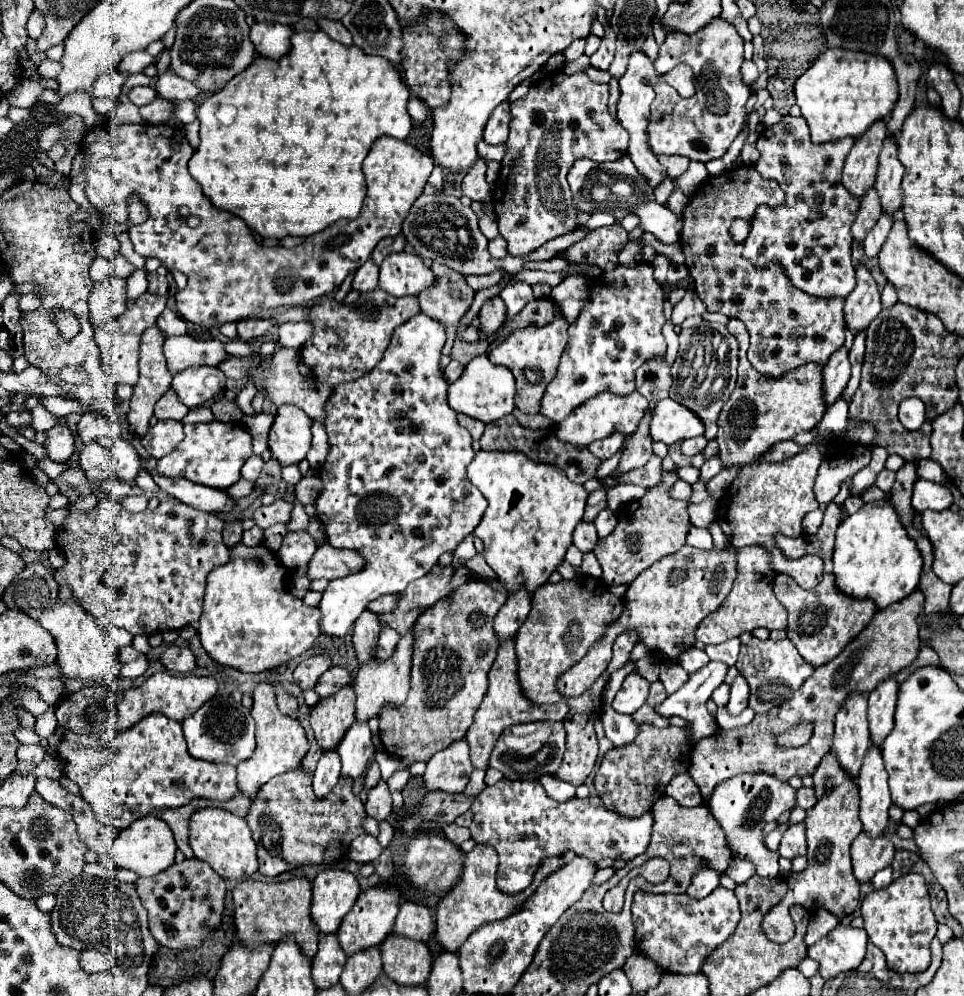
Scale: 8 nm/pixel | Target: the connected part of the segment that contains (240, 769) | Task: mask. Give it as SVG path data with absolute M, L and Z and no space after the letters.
M257 682L253 690L253 708L251 716L255 720L255 736L257 736L257 748L249 760L243 760L237 764L237 782L239 790L245 792L247 796L253 796L265 782L269 782L273 776L295 770L305 752L309 750L303 726L285 714L279 712L275 704L275 692L269 682Z

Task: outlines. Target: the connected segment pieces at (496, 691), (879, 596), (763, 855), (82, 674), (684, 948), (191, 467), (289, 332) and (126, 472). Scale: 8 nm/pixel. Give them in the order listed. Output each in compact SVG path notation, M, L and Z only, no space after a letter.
M509 638L501 644L497 660L493 662L493 668L489 670L489 690L481 702L481 706L475 712L475 720L471 724L471 728L467 730L465 738L469 742L471 748L471 762L475 768L487 768L487 758L497 742L497 738L503 734L505 728L513 726L513 724L521 724L521 722L535 722L535 720L563 720L566 718L569 707L564 702L555 704L555 708L545 708L539 706L535 702L531 702L519 684L517 678L517 654L515 654L515 638Z
M891 500L867 502L859 512L843 518L837 528L833 572L841 592L855 598L871 598L877 608L899 602L909 596L923 570L923 556L917 542L907 534Z
M745 772L733 778L727 778L725 782L719 782L713 788L707 806L711 814L715 816L715 820L719 822L721 830L725 832L731 854L739 860L751 862L759 876L777 878L779 876L779 852L767 850L763 826L771 820L777 820L785 810L795 808L795 788L791 788L787 782L781 782L777 776L769 772L757 772L757 774Z
M69 598L65 602L55 602L39 616L39 624L51 632L57 644L57 664L61 666L63 676L67 678L83 678L83 680L107 680L115 684L119 674L117 664L117 648L111 644L111 638L105 634L105 628L95 622L95 618L83 610L77 598Z
M717 886L709 896L695 900L687 894L635 894L633 926L637 952L653 960L663 972L697 974L705 958L723 944L739 922L739 902L731 890Z
M239 422L185 424L185 440L171 454L157 460L157 474L187 478L211 488L227 488L241 478L239 472L251 454L251 434L245 432Z
M287 322L279 326L279 344L287 348L301 348L313 334L309 322Z
M117 438L113 442L113 448L111 448L111 454L115 458L115 472L121 480L125 482L133 482L135 476L137 476L137 470L141 466L141 458L135 450L135 446L131 446L131 442L127 442L125 438Z

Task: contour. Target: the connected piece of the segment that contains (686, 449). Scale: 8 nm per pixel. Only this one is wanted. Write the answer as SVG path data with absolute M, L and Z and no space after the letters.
M697 436L697 438L689 438L689 440L683 440L681 442L681 452L685 456L695 456L699 454L707 444L707 438L705 436Z

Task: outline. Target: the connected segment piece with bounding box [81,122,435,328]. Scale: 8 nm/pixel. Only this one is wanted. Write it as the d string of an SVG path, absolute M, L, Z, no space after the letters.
M119 124L119 126L97 126L91 128L83 142L81 152L87 162L87 188L85 194L89 202L99 208L99 212L111 222L127 222L125 200L127 194L137 192L141 200L149 208L149 220L129 228L131 242L135 252L143 258L157 258L165 268L175 268L187 276L187 286L177 294L177 310L179 314L193 324L203 328L223 326L225 322L239 322L245 318L263 316L265 312L273 312L285 306L303 306L317 296L329 294L339 288L347 274L359 268L365 260L369 260L373 248L379 240L387 236L397 236L401 232L401 224L409 214L413 202L421 196L423 186L433 170L433 158L419 148L411 146L405 140L381 136L369 150L369 156L363 162L363 172L367 178L367 196L363 202L361 216L357 220L339 220L325 230L307 236L303 244L295 248L283 246L261 246L251 236L241 218L227 210L215 208L209 198L201 192L197 182L187 172L187 162L193 156L193 148L189 146L183 130L179 126L169 124Z

